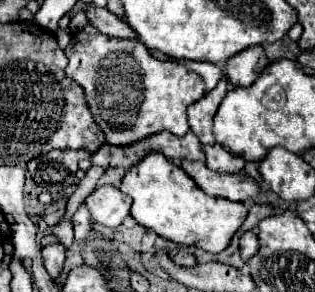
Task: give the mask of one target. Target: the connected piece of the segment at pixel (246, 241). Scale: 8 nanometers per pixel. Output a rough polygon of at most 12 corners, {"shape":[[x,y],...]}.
{"shape":[[248,230],[240,236],[242,260],[258,252],[256,232]]}

